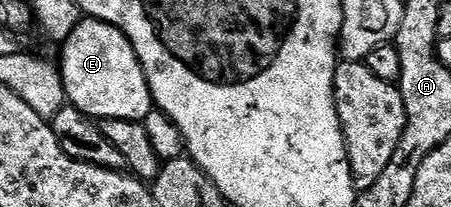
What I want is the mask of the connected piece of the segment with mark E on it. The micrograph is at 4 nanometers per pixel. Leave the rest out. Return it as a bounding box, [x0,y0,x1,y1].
[58,18,154,122]

